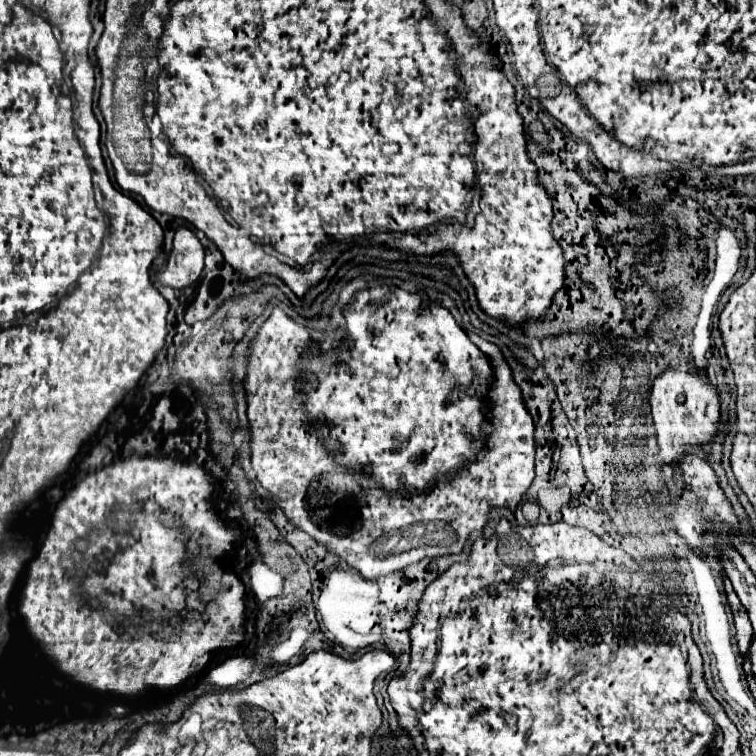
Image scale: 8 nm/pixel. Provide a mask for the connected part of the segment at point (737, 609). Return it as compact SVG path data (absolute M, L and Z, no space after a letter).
M723 574L723 584L725 584L725 594L727 594L727 600L729 600L729 606L731 606L731 612L733 612L733 620L735 620L737 646L739 646L741 654L745 654L745 652L747 652L747 644L751 642L751 636L753 636L753 628L751 628L751 622L749 622L747 610L745 610L743 604L739 602L739 598L737 598L737 594L733 592L731 582L727 580L725 574Z

